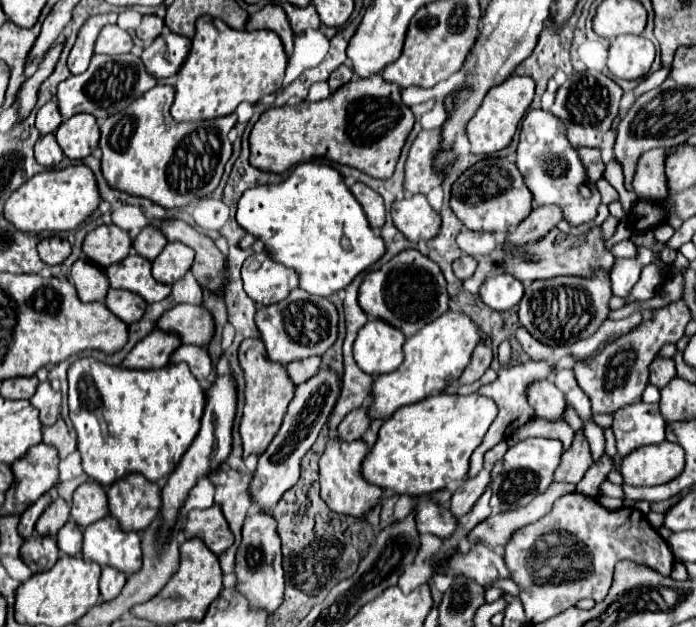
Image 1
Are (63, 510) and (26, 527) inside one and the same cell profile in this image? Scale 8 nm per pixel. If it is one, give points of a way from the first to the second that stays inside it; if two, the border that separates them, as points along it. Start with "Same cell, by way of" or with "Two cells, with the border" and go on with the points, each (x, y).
Two cells, with the border (35, 534), (36, 522), (42, 515), (42, 512), (48, 507), (48, 504), (52, 502), (54, 495)

